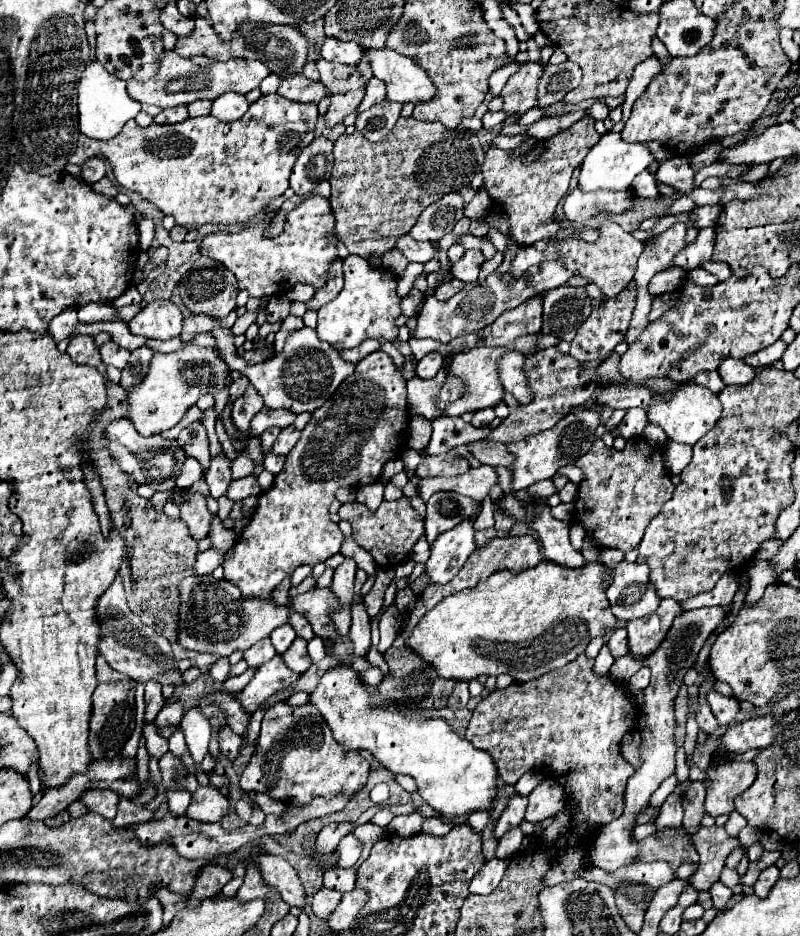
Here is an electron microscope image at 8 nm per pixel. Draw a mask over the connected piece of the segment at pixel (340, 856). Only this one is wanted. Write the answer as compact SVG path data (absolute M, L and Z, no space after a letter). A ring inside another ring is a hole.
M347 834L345 838L341 838L335 852L337 852L337 868L351 868L361 856L361 842L353 834Z

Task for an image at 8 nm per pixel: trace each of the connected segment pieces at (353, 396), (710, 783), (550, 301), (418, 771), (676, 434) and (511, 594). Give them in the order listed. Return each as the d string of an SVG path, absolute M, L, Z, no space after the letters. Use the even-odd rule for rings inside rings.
M379 350L365 356L355 364L355 374L343 380L335 396L331 396L327 404L313 412L311 422L301 430L303 436L299 444L295 444L295 448L287 454L283 470L275 476L273 486L259 496L259 506L249 526L243 530L239 542L229 552L223 564L225 580L237 584L243 596L269 598L269 594L279 586L279 582L297 566L315 566L335 556L345 538L339 526L329 520L329 504L335 500L335 490L339 486L365 486L377 482L385 462L407 448L407 426L409 408L403 376L395 368L391 356L387 356L385 352Z
M727 760L710 764L705 774L707 798L705 812L713 818L721 814L729 814L735 810L733 800L741 792L745 792L757 778L755 762L745 760Z
M559 286L543 298L543 334L553 334L565 342L571 342L577 328L591 316L593 306L585 288Z
M345 560L339 568L335 568L335 576L333 576L333 584L331 584L331 592L339 602L339 608L335 612L331 612L331 620L335 624L337 630L337 638L333 640L333 650L335 650L335 662L333 666L321 676L317 688L309 694L309 704L313 704L325 718L325 722L329 724L335 740L339 744L345 746L345 750L367 750L371 752L387 770L391 770L393 774L407 774L415 780L417 790L421 794L421 798L433 806L441 816L453 818L453 816L465 816L467 812L477 812L477 810L489 810L493 806L495 800L495 762L491 760L491 756L487 756L487 752L483 750L475 750L469 740L459 738L453 728L443 720L443 718L411 718L411 716L401 716L395 714L391 708L379 706L373 702L373 698L367 694L363 680L359 676L359 672L355 672L351 668L349 656L353 654L353 644L349 638L349 626L351 626L351 606L353 606L353 580L355 580L355 572L357 566L351 560Z
M651 380L651 384L645 384L645 386L651 388L653 392L657 392L657 394L667 392L667 390L675 392L671 400L655 400L655 404L647 410L651 424L661 426L665 430L665 434L673 442L681 442L681 444L693 446L699 438L703 438L719 422L723 406L721 406L717 394L713 394L711 390L707 390L707 388L703 388L703 386L695 384L695 382L671 384L671 380Z
M541 560L535 568L529 568L529 570L523 570L519 574L511 574L509 570L497 570L493 572L485 582L477 584L475 588L467 588L467 590L461 590L461 592L455 592L447 598L443 598L433 610L429 610L421 620L419 624L411 630L411 636L407 638L407 648L413 650L417 656L421 656L427 664L431 664L437 674L441 678L447 678L447 680L475 680L479 676L499 676L499 674L509 674L513 676L517 682L529 682L533 678L539 678L551 670L557 670L557 668L563 668L567 662L575 660L579 654L585 652L587 644L591 642L591 638L595 636L609 636L613 630L615 630L615 616L607 604L607 596L605 596L605 588L603 588L603 578L605 578L605 566L603 564L597 564L597 562L589 562L585 564L583 568L579 570L571 570L571 568L563 568L555 562L549 562L549 560Z

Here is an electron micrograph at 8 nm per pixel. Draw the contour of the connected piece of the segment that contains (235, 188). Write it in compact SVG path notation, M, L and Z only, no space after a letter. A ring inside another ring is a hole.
M267 94L253 102L247 114L235 122L221 122L213 116L203 116L187 118L173 126L151 124L141 128L135 120L129 120L123 130L107 142L91 140L81 134L75 154L69 156L69 164L81 166L91 156L107 158L123 188L139 192L165 216L173 216L177 226L187 230L197 230L203 224L245 224L289 188L289 176L297 160L297 152L313 142L317 118L317 104L289 102L279 94Z

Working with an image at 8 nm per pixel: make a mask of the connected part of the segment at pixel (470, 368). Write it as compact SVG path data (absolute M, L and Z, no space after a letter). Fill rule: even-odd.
M473 348L471 352L459 352L459 356L453 356L449 362L449 372L455 372L455 376L463 376L463 380L467 380L467 396L463 396L463 400L457 400L455 404L451 404L451 408L447 408L447 416L461 416L467 410L475 410L475 408L493 408L499 402L503 402L503 384L499 380L499 372L497 372L497 364L499 358L507 352L507 348Z

